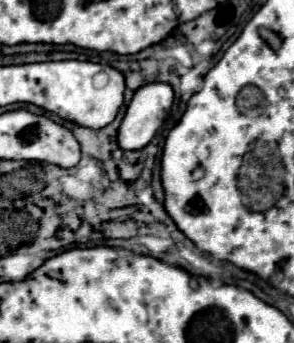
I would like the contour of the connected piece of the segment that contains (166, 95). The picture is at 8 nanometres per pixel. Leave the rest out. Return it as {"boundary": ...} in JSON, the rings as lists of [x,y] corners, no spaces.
{"boundary":[[[153,82],[135,90],[131,104],[119,124],[117,144],[121,150],[145,148],[161,128],[173,104],[173,88]]]}

